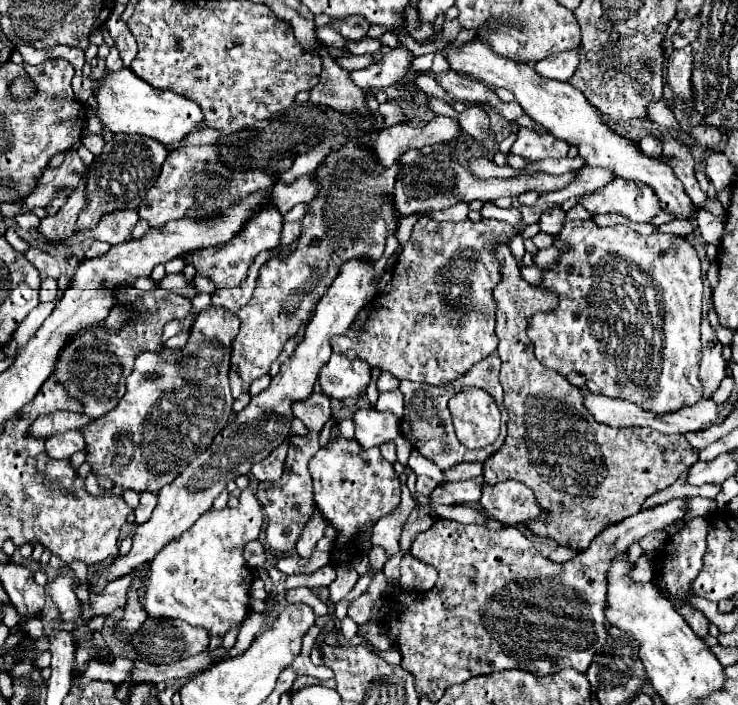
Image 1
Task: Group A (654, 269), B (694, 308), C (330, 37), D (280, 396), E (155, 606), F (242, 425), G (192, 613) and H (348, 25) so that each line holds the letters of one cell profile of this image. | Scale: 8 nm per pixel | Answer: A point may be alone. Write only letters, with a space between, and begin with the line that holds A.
A B
C
D F
E G
H

